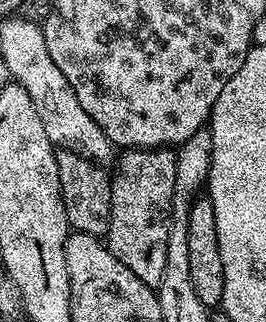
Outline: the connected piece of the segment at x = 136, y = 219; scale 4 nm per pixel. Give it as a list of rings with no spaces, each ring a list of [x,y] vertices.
[[[169,147],[132,148],[123,151],[117,157],[118,173],[113,173],[110,181],[112,190],[112,210],[110,211],[110,229],[104,237],[110,253],[124,262],[140,282],[156,286],[164,278],[164,258],[168,258],[168,234],[174,210],[174,187],[176,186],[177,155]]]

